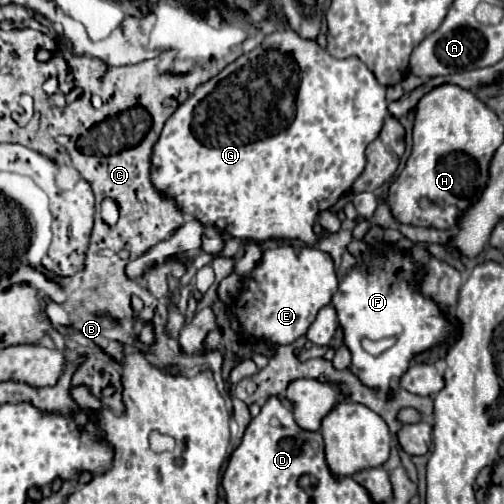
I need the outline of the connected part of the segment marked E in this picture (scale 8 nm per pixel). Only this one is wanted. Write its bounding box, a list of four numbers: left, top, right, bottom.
[229,245,339,345]

